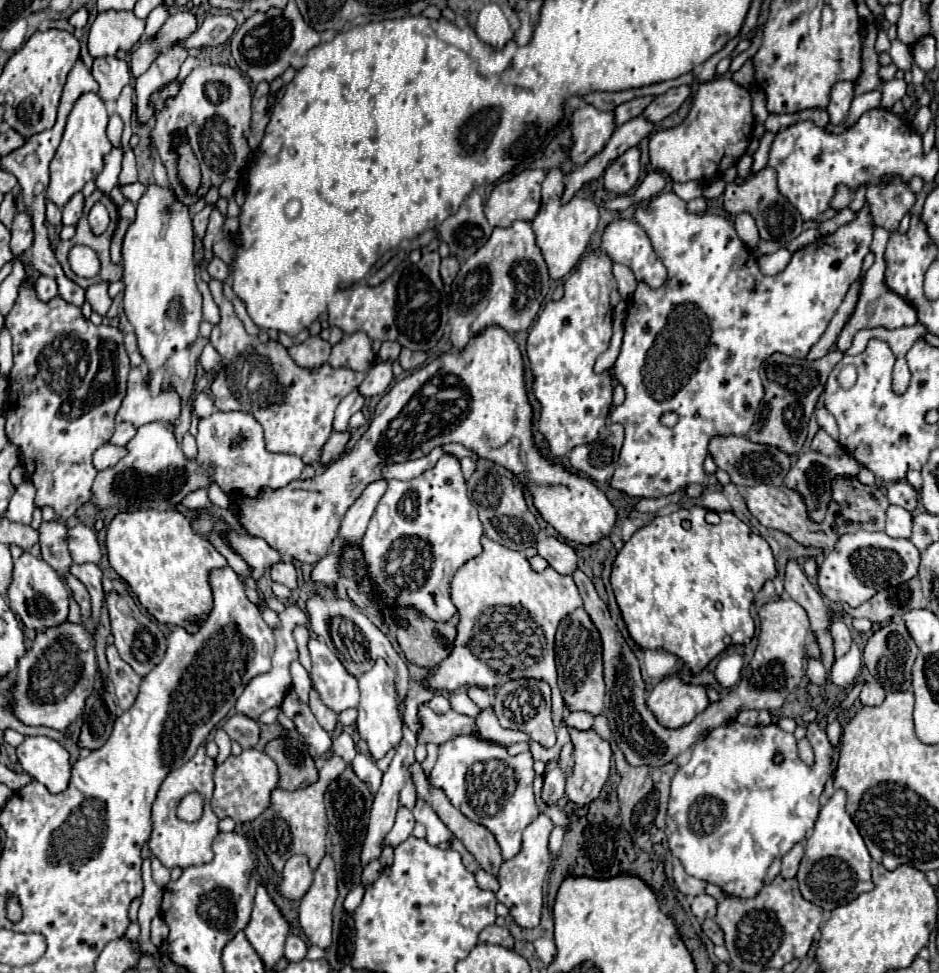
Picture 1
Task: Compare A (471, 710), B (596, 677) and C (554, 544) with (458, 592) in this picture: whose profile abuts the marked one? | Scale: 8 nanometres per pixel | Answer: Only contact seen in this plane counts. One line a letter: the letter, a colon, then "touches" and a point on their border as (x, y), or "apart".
A: touches (458, 688)
B: touches (554, 658)
C: touches (558, 571)

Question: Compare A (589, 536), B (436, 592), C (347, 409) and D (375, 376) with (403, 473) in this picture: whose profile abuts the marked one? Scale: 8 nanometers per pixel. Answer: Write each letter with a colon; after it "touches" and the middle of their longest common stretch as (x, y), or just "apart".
A: touches (408, 460)
B: touches (419, 475)
C: apart
D: apart

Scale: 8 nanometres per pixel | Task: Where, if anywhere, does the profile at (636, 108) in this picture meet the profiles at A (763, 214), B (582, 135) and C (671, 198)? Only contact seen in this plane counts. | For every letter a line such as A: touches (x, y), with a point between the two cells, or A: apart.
A: apart
B: touches (614, 118)
C: apart

